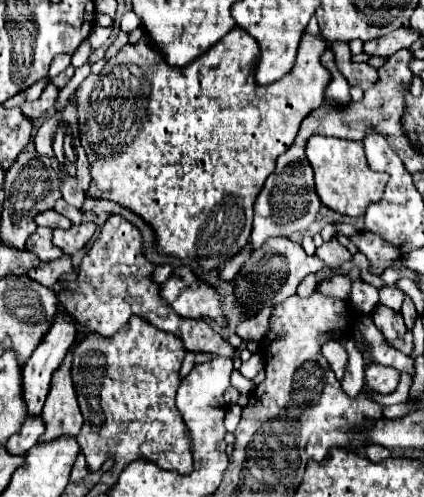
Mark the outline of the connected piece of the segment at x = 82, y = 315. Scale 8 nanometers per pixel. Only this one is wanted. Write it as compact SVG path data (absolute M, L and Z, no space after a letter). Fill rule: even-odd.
M114 215L106 221L92 249L82 259L76 281L64 285L64 293L58 297L64 309L70 311L70 315L74 315L82 327L88 327L100 335L114 335L132 315L138 315L148 319L150 325L174 333L178 339L182 339L184 349L190 353L212 353L214 357L234 359L236 349L224 337L216 335L206 321L182 319L170 305L166 305L158 293L158 285L152 281L152 271L154 265L142 255L142 239L138 229Z

